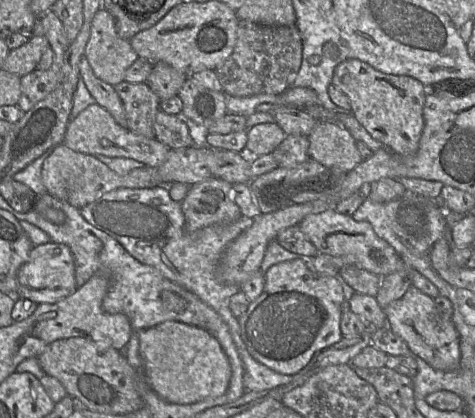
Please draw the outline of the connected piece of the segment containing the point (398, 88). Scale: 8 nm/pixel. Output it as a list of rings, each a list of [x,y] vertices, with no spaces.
[[[347,59],[334,69],[331,85],[348,97],[350,113],[373,139],[401,156],[417,152],[424,128],[426,96],[426,87],[420,81],[406,75],[382,73],[358,59]]]

